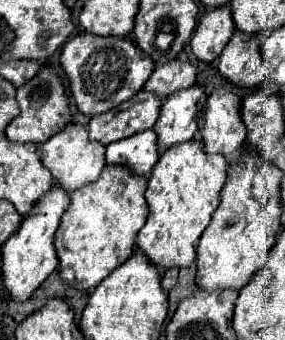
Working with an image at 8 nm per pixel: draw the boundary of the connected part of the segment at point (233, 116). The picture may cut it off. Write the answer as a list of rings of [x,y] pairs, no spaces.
[[[215,89],[205,103],[201,139],[209,153],[233,155],[247,137],[241,121],[241,99],[229,89]]]

